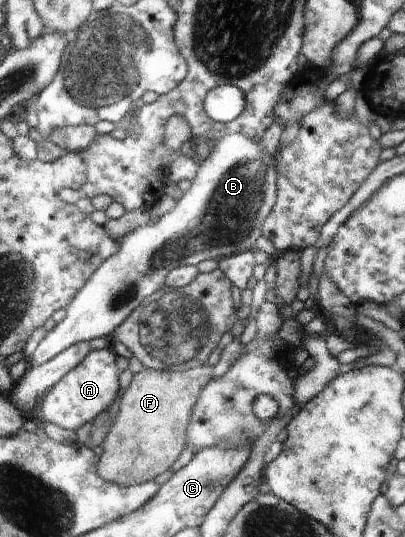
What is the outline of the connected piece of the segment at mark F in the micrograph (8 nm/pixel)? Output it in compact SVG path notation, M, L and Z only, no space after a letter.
M209 363L187 371L155 371L144 368L133 374L130 385L120 397L119 412L103 441L103 453L97 473L105 481L117 485L152 482L157 475L171 468L186 448L187 425L201 389L212 379Z

